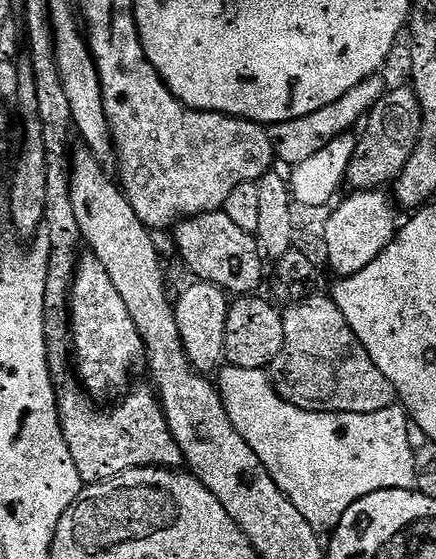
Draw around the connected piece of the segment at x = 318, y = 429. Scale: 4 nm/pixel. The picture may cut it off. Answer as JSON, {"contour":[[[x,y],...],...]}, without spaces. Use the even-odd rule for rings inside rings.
{"contour":[[[225,365],[220,368],[220,375],[219,390],[221,400],[231,417],[231,425],[240,433],[243,441],[247,441],[247,445],[251,445],[251,449],[255,449],[255,457],[259,457],[259,461],[263,461],[263,465],[267,469],[267,473],[271,473],[275,485],[279,485],[279,489],[289,498],[291,505],[295,505],[295,509],[299,509],[299,513],[303,513],[303,518],[307,520],[307,525],[314,527],[318,533],[336,531],[339,521],[343,521],[343,513],[347,513],[347,509],[351,509],[351,505],[355,505],[355,501],[359,501],[371,493],[382,491],[383,489],[411,491],[416,488],[415,452],[411,449],[410,438],[407,437],[407,425],[411,420],[404,407],[394,405],[383,409],[379,413],[323,413],[322,411],[308,411],[307,409],[299,409],[279,397],[279,393],[273,387],[273,381],[269,377],[268,370],[259,368],[243,369]]]}

